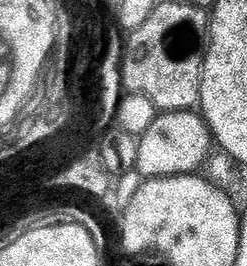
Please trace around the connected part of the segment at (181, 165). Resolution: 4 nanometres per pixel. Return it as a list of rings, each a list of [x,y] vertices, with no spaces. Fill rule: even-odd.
[[[162,111],[147,126],[147,130],[137,141],[138,160],[136,175],[145,180],[167,178],[168,176],[191,176],[202,171],[201,167],[209,160],[209,155],[215,152],[213,131],[205,121],[200,111]]]

